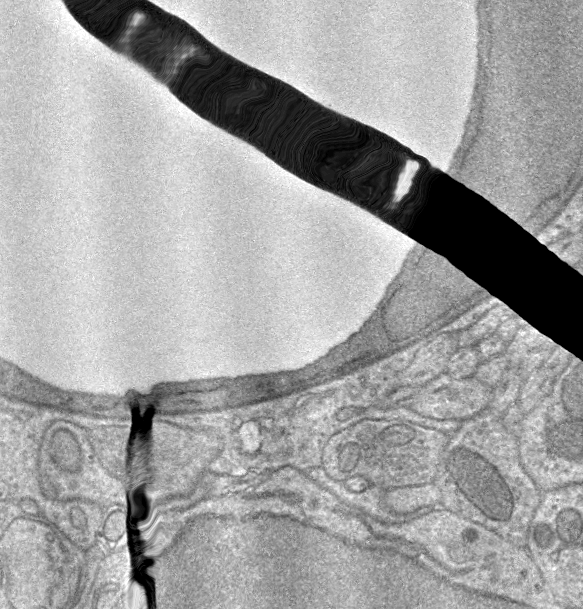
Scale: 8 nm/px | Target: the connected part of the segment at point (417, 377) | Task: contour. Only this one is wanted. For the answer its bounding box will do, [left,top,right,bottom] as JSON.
[400,333,458,387]

